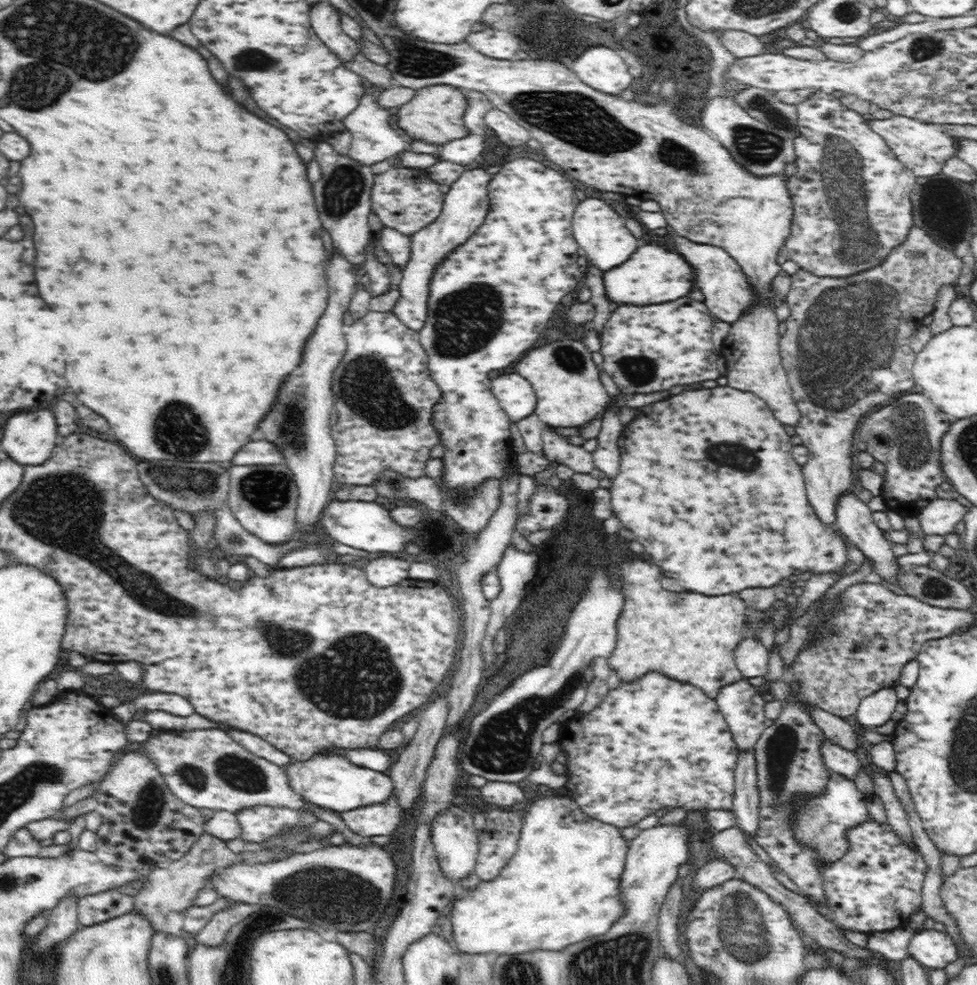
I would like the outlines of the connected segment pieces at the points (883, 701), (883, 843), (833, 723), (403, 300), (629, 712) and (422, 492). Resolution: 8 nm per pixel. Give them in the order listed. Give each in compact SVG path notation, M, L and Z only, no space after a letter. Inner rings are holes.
M895 686L882 688L870 696L866 696L860 701L857 711L855 712L858 724L865 728L872 726L882 726L890 720L896 704L901 700L896 697Z
M871 817L850 830L848 840L852 843L851 850L840 861L832 864L832 870L828 870L827 902L832 909L834 926L840 934L846 931L872 934L905 927L908 917L921 910L921 890L927 871L922 855L916 847L910 848L902 843L902 839L896 837L890 825L877 824Z
M818 706L812 710L812 718L815 718L816 725L822 728L827 740L831 740L831 742L846 750L852 752L856 750L856 740L858 740L856 732L843 718L830 714Z
M466 167L466 170L450 185L450 189L444 195L441 213L428 226L411 234L411 256L408 264L404 266L402 279L399 283L400 299L395 303L392 312L397 318L411 330L420 331L424 327L427 316L428 282L431 279L432 270L442 262L457 246L466 242L478 226L484 224L484 218L490 208L488 200L488 182L492 176L486 170L474 170Z
M659 672L644 674L642 678L636 678L635 682L621 682L620 686L615 689L610 689L602 702L589 713L574 713L567 716L561 722L561 732L558 738L559 748L567 757L565 764L568 770L568 777L564 789L572 801L586 814L589 818L596 821L605 822L605 824L619 827L620 829L631 827L646 818L647 816L655 814L660 809L671 809L682 807L686 811L700 811L707 810L730 810L734 812L733 790L735 783L734 771L739 759L739 750L734 742L732 733L728 728L728 723L724 720L722 713L719 712L718 705L714 698L710 699L698 689L696 692L695 686L685 684L685 682L670 682L662 678Z
M385 469L383 477L372 484L378 491L378 496L390 500L404 500L414 504L422 503L428 510L440 510L443 503L443 493L437 482L428 475L420 478L405 478Z

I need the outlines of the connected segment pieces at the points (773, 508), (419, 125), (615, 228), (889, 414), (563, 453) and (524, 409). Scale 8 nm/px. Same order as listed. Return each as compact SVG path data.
M717 386L693 390L686 388L677 396L670 396L660 402L648 403L636 410L636 414L621 434L622 448L626 454L621 456L621 468L618 476L612 480L611 507L619 522L625 526L636 540L644 547L644 552L650 556L660 570L662 576L680 580L686 591L702 593L708 596L736 594L745 588L770 588L780 580L788 578L793 573L809 570L812 573L829 573L843 571L847 563L848 540L835 526L825 526L813 512L807 499L803 472L800 465L791 456L792 443L790 435L784 431L784 425L774 416L760 398L754 394L735 390L728 386Z
M437 84L418 89L410 102L398 107L394 122L408 139L442 146L468 136L468 129L463 120L464 110L467 108L468 100L463 90L455 86Z
M588 197L584 202L580 202L580 206L576 208L576 214L574 214L572 230L574 230L574 238L576 238L578 246L582 248L584 256L588 258L588 262L594 264L602 272L624 264L636 252L636 248L644 244L642 240L634 238L630 230L626 230L624 219L610 207L610 203L606 204L598 198Z
M908 394L868 415L860 424L858 430L867 452L886 468L881 489L884 502L892 511L902 516L917 516L928 501L937 498L936 488L946 477L941 467L946 417L950 428L956 418L938 410L922 394Z
M543 426L544 455L548 461L564 464L574 472L588 474L592 472L593 456L584 447L568 441L568 436L560 436L552 426Z
M501 372L496 379L491 380L491 392L511 422L517 423L535 414L535 391L530 382L516 372Z

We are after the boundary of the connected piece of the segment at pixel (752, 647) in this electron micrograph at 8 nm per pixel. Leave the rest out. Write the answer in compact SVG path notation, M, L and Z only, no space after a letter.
M748 636L742 639L733 656L743 678L763 677L768 672L769 650L757 639Z

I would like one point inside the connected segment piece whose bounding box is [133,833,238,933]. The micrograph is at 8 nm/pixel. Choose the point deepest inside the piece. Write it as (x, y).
(173, 887)

